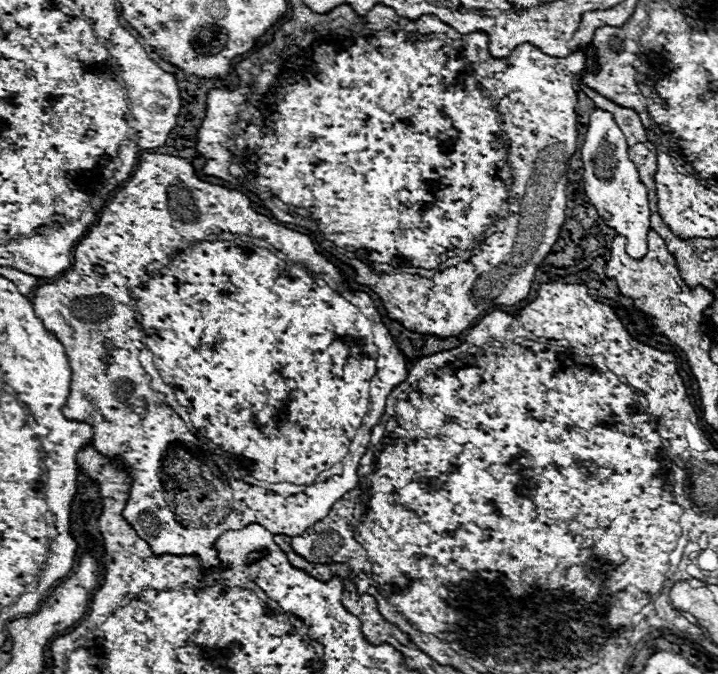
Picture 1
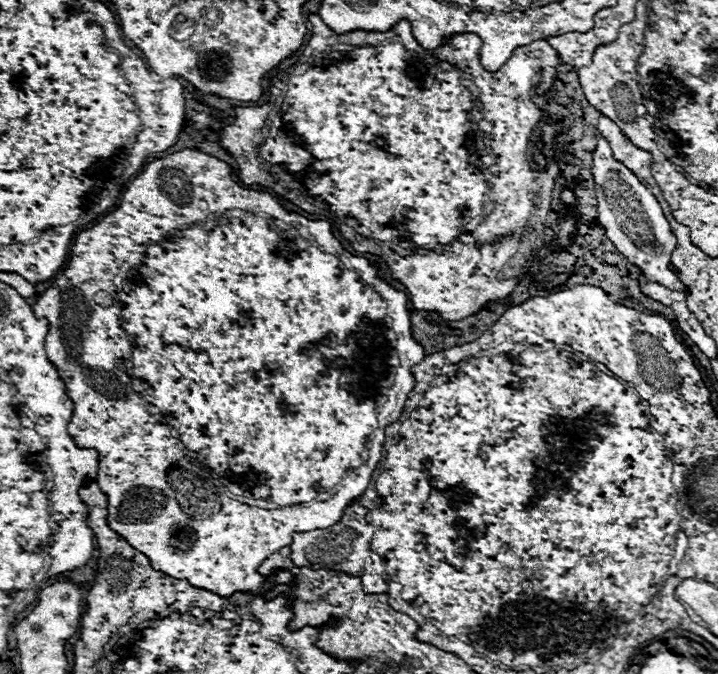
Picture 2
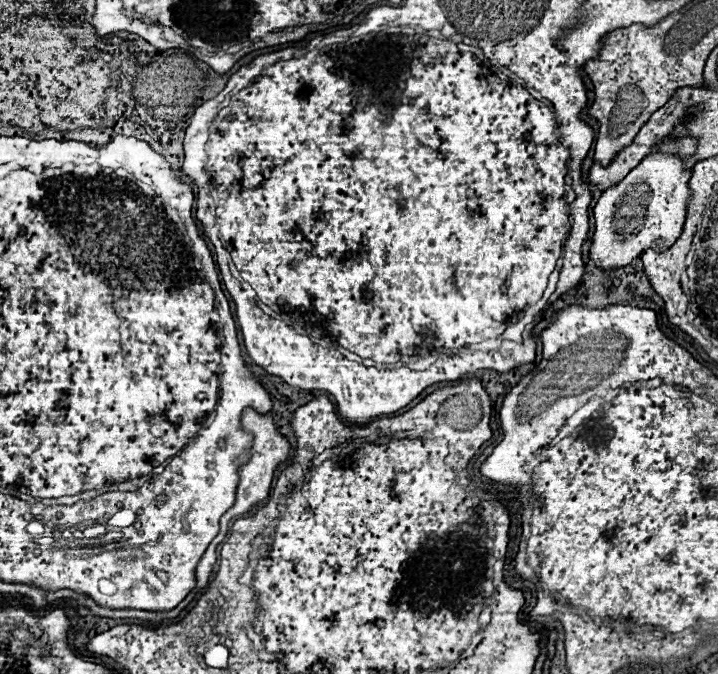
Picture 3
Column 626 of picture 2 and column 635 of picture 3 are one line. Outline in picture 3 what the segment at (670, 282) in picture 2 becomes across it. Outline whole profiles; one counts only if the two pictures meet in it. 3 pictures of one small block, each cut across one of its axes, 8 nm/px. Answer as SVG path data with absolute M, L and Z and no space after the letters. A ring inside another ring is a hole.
M692 138L662 142L656 146L656 152L644 158L642 164L636 166L620 184L602 192L598 204L594 206L596 232L590 246L590 260L594 266L604 272L614 272L634 262L648 248L658 246L662 252L678 240L686 218L686 202L690 198L690 172L682 168L682 160L676 154L690 156L694 150L696 140Z

